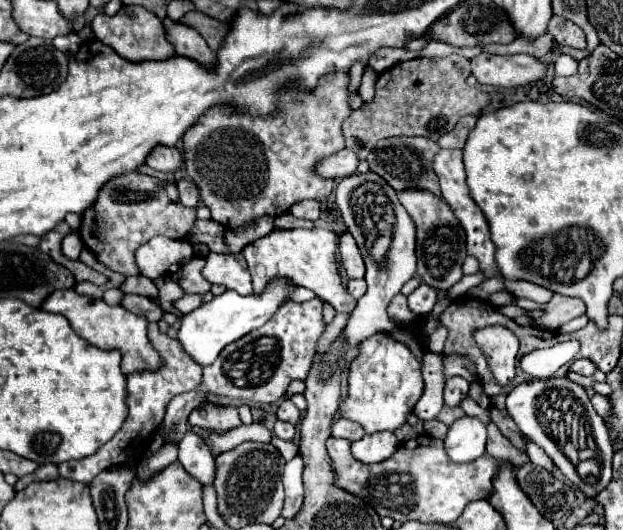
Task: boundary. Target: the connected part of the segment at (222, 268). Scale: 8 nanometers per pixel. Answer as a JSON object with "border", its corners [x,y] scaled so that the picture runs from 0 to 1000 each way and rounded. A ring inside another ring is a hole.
{"border":[[[335,477],[332,500],[326,504],[326,523],[335,526],[335,534],[361,538],[364,545],[380,549],[384,557],[406,553],[403,519],[393,504],[393,489],[387,477],[364,481],[364,477]]]}

